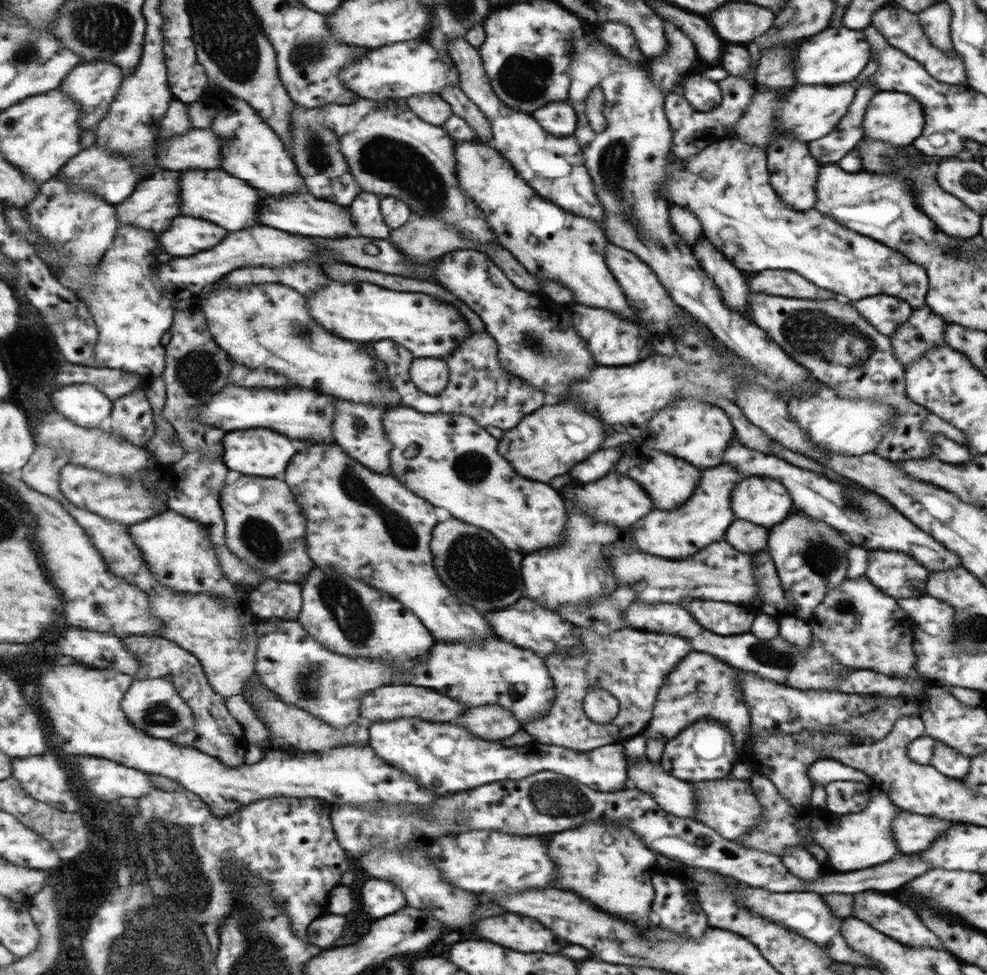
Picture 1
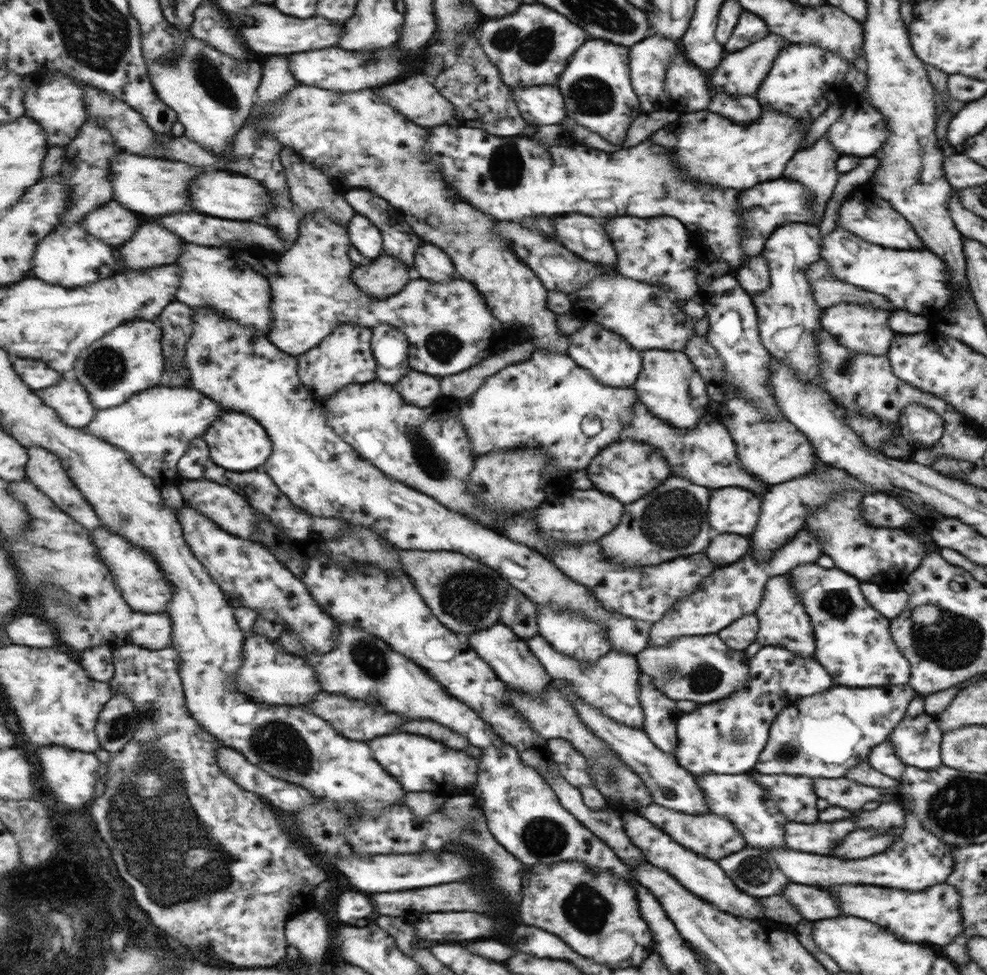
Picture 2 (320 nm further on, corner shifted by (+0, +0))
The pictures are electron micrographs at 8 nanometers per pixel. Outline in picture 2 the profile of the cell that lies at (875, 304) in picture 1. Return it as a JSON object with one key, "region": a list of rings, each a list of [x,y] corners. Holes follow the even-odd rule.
{"region":[[[835,304],[821,310],[820,326],[835,338],[839,345],[845,347],[851,355],[865,353],[871,357],[884,356],[889,352],[895,332],[887,327],[887,318],[891,312],[875,309],[869,305]]]}

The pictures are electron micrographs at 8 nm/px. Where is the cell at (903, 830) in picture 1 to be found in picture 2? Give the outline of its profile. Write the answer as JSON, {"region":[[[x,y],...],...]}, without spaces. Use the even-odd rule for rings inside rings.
{"region":[[[855,830],[851,836],[847,836],[847,840],[843,840],[843,844],[835,846],[829,856],[841,858],[841,860],[855,860],[855,858],[865,858],[865,856],[873,856],[879,854],[893,842],[895,837],[885,834],[877,834],[877,832],[869,832],[869,830]]]}

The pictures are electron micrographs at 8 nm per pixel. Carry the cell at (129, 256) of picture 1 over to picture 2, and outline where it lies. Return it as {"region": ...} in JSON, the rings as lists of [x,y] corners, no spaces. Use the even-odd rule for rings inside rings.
{"region":[[[135,319],[123,323],[87,352],[79,357],[75,366],[79,382],[87,388],[92,403],[99,411],[116,407],[128,401],[138,392],[158,387],[162,384],[167,369],[167,358],[162,346],[164,330],[157,321]]]}

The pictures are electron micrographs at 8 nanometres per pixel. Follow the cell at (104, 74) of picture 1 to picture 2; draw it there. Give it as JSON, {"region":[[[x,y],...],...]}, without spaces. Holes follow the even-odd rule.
{"region":[[[55,72],[45,76],[37,86],[29,82],[29,78],[23,80],[24,101],[26,115],[40,124],[47,131],[47,142],[50,146],[66,148],[80,133],[82,126],[89,121],[86,100],[84,97],[84,85],[73,76],[67,76],[64,72]]]}

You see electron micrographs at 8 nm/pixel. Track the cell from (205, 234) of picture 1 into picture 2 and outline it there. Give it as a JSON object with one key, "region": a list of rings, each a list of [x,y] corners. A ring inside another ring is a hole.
{"region":[[[145,224],[123,245],[119,261],[125,262],[123,269],[155,268],[175,263],[181,250],[181,238],[175,232],[159,224]]]}

